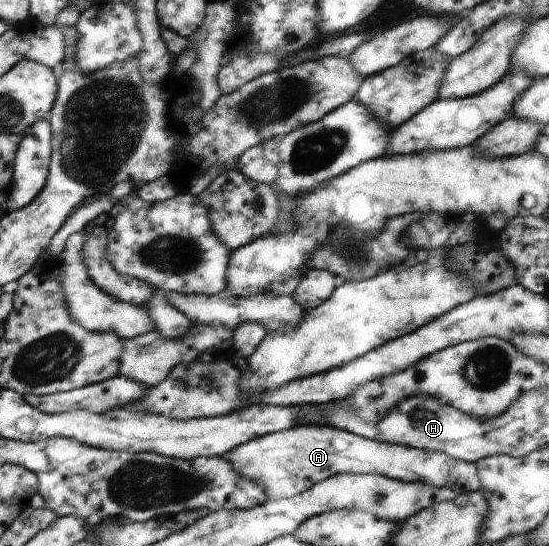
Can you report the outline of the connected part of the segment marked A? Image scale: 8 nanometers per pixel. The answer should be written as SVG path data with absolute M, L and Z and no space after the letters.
M297 425L239 445L225 454L233 470L263 487L268 498L288 499L341 473L383 475L401 482L422 482L453 489L457 494L479 491L475 463L455 460L439 451L366 439L329 425Z

